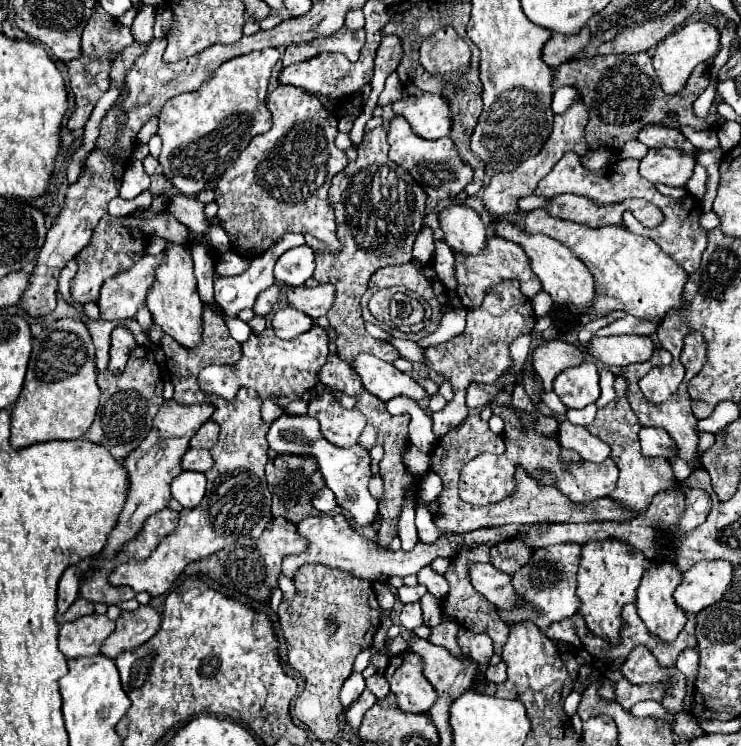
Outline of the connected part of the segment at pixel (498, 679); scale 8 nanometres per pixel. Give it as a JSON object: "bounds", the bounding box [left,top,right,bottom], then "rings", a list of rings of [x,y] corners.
{"bounds":[486,662,506,684],"rings":[[[500,662],[498,666],[490,666],[486,670],[486,678],[490,678],[496,684],[502,684],[504,682],[504,676],[506,676],[506,664],[504,662]]]}

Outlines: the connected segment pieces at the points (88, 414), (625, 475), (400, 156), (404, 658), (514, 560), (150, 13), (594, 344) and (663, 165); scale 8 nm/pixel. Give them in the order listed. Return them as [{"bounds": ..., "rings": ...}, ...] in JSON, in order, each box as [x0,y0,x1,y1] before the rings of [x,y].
[{"bounds":[12,318,100,448],"rings":[[[62,318],[34,338],[24,388],[12,408],[12,448],[50,440],[76,440],[88,432],[100,404],[94,360],[92,338],[80,320]]]},{"bounds":[588,378,680,512],"rings":[[[616,378],[614,382],[616,388],[616,398],[604,406],[602,410],[598,410],[596,420],[588,426],[588,432],[592,436],[598,436],[600,440],[604,440],[606,444],[610,444],[612,454],[610,458],[618,464],[620,468],[620,478],[618,478],[618,486],[612,492],[612,498],[618,500],[620,504],[624,504],[630,510],[636,512],[644,512],[648,508],[648,504],[652,502],[654,494],[658,494],[660,490],[676,490],[680,488],[674,480],[670,462],[666,458],[644,458],[640,454],[640,442],[638,442],[638,432],[642,430],[638,416],[632,412],[630,404],[628,404],[628,382],[626,378]]]},{"bounds":[388,116,472,200],"rings":[[[394,116],[388,126],[388,142],[390,142],[390,160],[402,166],[428,194],[430,200],[446,200],[460,194],[472,182],[472,168],[466,166],[452,142],[452,138],[424,140],[412,132],[404,116]]]},{"bounds":[384,652,438,712],"rings":[[[404,652],[392,656],[384,678],[404,712],[428,712],[438,698],[434,686],[424,676],[424,660],[418,654]]]},{"bounds":[490,536,536,574],"rings":[[[514,536],[514,538],[508,538],[508,540],[492,546],[492,562],[490,564],[494,564],[500,570],[506,570],[508,574],[514,574],[530,562],[534,552],[536,552],[536,548],[526,546],[524,538]]]},{"bounds":[132,6,156,42],"rings":[[[140,6],[138,16],[132,24],[132,36],[138,42],[148,42],[152,40],[152,28],[154,28],[154,18],[156,18],[156,6]]]},{"bounds":[588,336,656,366],"rings":[[[608,336],[590,340],[588,352],[610,366],[628,366],[636,362],[646,362],[656,350],[656,344],[650,336]]]},{"bounds":[640,148,696,188],"rings":[[[656,148],[640,160],[640,174],[652,184],[666,184],[674,188],[684,188],[692,176],[696,160],[680,154],[678,150]]]}]

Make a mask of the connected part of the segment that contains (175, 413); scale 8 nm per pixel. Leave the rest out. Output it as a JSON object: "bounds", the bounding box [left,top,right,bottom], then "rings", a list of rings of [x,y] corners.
{"bounds":[98,400,212,560],"rings":[[[174,400],[164,402],[164,406],[154,416],[154,426],[148,438],[144,438],[144,442],[124,458],[124,468],[128,472],[128,482],[130,482],[126,504],[98,558],[104,558],[104,560],[116,558],[122,546],[140,534],[144,522],[152,514],[168,508],[168,502],[172,498],[170,482],[174,476],[182,472],[182,456],[190,448],[188,442],[196,434],[196,430],[210,418],[210,414],[212,414],[212,406],[180,406]]]}

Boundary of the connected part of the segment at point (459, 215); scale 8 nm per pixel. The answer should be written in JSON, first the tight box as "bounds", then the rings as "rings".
{"bounds":[438,206,486,256],"rings":[[[454,206],[442,210],[438,216],[446,244],[452,248],[454,254],[476,256],[484,252],[486,230],[480,216],[472,208]]]}

